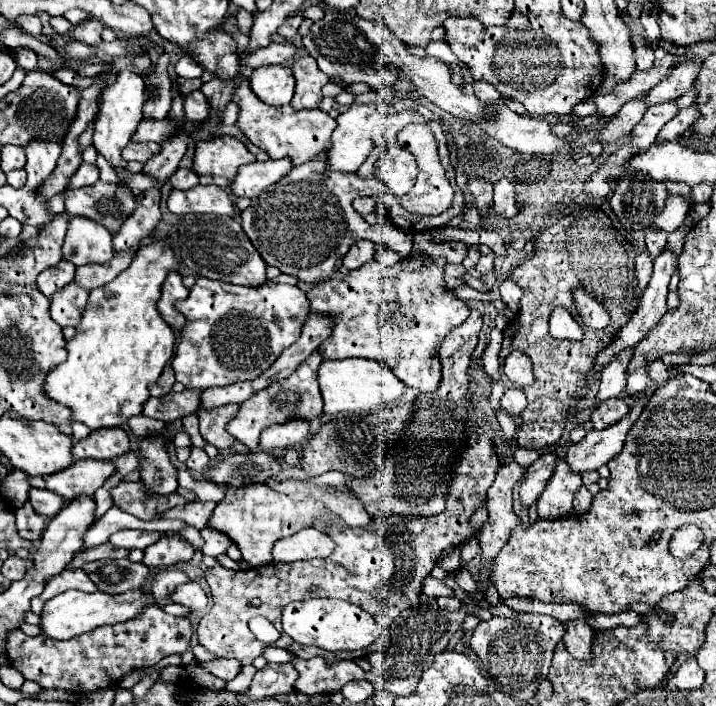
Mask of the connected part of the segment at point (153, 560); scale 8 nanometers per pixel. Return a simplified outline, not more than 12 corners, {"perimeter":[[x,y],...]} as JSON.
{"perimeter":[[167,534],[145,550],[151,568],[189,562],[195,554],[179,534]]}

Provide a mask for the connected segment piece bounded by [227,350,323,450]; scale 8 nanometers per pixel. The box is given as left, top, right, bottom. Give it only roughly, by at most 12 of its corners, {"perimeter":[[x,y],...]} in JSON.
{"perimeter":[[323,356],[241,402],[227,424],[255,450],[263,428],[321,416]]}

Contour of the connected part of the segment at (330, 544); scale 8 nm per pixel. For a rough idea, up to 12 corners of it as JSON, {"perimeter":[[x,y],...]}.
{"perimeter":[[313,527],[281,538],[273,562],[327,558],[335,542]]}

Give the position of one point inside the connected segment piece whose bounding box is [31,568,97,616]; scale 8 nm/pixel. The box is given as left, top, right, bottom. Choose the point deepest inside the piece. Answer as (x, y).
(68, 579)

